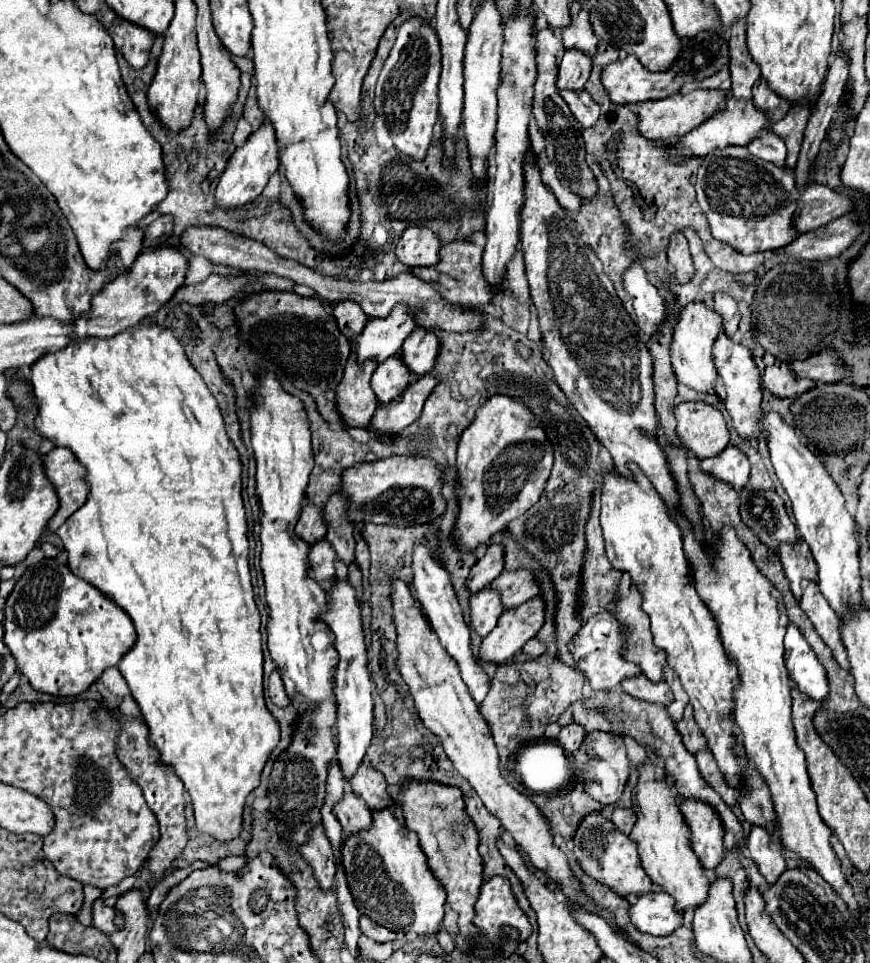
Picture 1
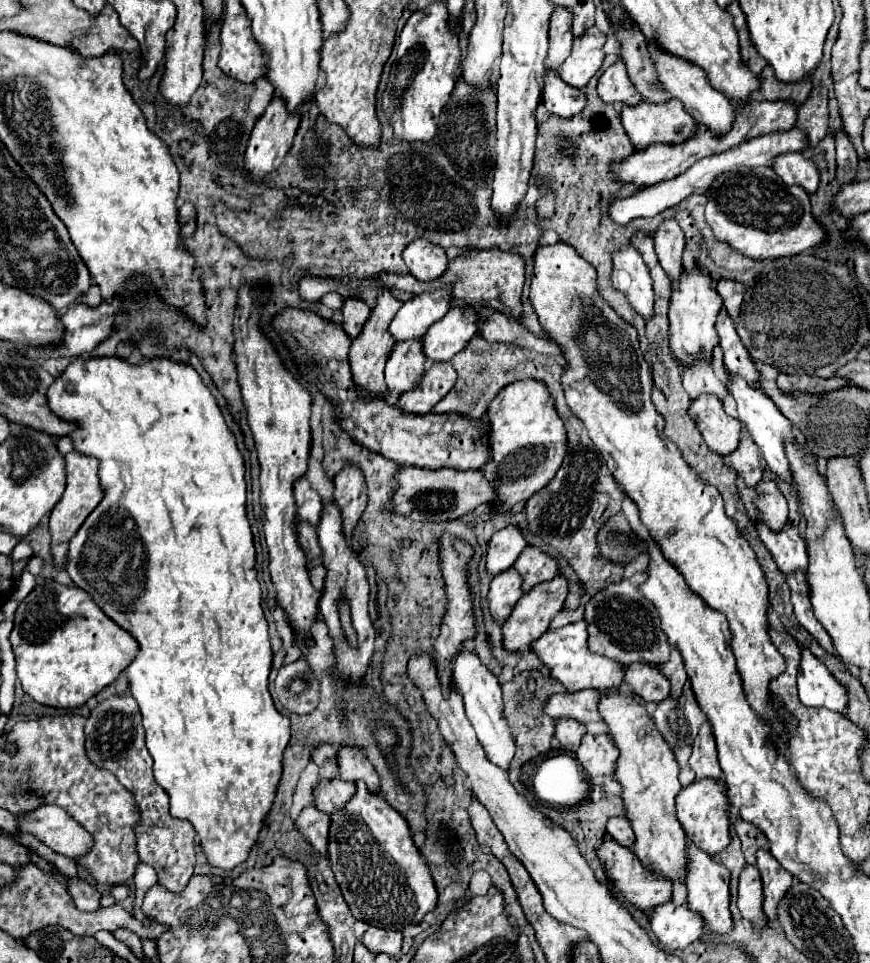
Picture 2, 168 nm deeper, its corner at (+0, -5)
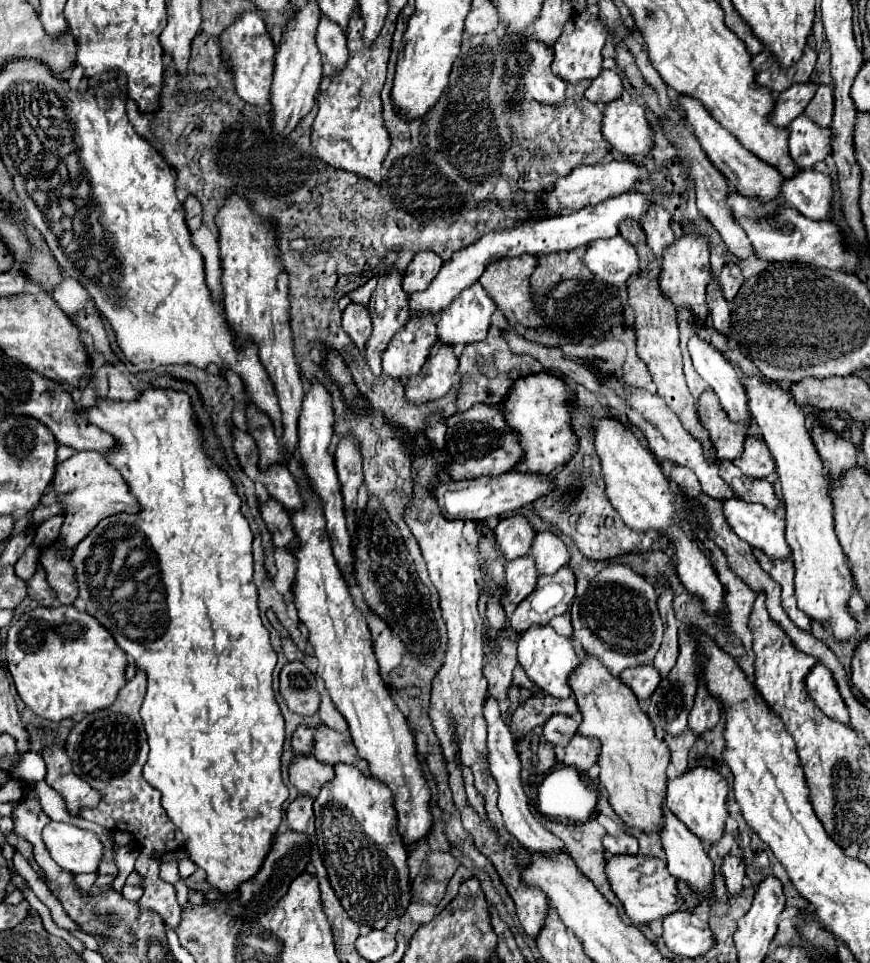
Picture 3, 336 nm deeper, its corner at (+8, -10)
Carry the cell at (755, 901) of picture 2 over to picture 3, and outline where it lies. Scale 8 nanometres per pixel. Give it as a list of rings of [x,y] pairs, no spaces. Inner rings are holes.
[[[727,855],[721,869],[723,869],[725,881],[727,881],[729,895],[739,897],[741,891],[743,891],[743,879],[745,879],[745,863],[743,863],[743,859],[737,857],[737,855]]]

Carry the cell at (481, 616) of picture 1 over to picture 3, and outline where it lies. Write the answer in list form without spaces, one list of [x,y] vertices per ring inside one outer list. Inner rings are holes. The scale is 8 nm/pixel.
[[[529,555],[509,561],[505,565],[505,595],[503,595],[503,599],[507,603],[517,605],[535,589],[535,581],[537,581],[537,569]]]

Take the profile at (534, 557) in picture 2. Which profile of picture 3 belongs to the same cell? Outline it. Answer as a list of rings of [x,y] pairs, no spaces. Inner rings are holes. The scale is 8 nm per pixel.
[[[537,533],[529,555],[535,559],[539,575],[553,575],[569,561],[565,543],[551,533]]]

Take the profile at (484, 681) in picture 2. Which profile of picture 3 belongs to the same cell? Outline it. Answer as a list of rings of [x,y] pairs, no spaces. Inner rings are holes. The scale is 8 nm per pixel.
[[[485,699],[483,715],[487,721],[487,763],[489,763],[489,771],[491,771],[493,779],[497,781],[497,787],[499,787],[499,811],[503,815],[507,831],[513,837],[517,837],[531,851],[547,853],[547,851],[563,849],[563,841],[557,839],[553,833],[549,833],[529,811],[527,797],[525,797],[525,791],[523,791],[521,781],[519,781],[521,761],[519,761],[517,749],[515,749],[515,735],[509,731],[507,723],[499,711],[499,703],[495,699]]]

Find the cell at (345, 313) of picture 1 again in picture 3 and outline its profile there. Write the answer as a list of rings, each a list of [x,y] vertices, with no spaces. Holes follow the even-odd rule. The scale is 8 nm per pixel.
[[[349,303],[347,309],[343,311],[341,327],[345,329],[345,333],[349,333],[349,337],[353,339],[353,343],[359,349],[363,349],[365,341],[371,335],[371,319],[369,319],[367,307],[357,305],[357,303]]]

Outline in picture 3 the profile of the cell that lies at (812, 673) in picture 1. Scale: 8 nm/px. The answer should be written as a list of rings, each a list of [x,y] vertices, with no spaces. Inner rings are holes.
[[[817,663],[805,677],[805,689],[811,697],[811,701],[815,701],[815,705],[825,713],[829,715],[831,719],[835,721],[841,721],[841,723],[847,723],[849,721],[849,715],[847,715],[847,707],[839,695],[839,689],[837,689],[837,683],[833,681],[833,675],[831,671]]]

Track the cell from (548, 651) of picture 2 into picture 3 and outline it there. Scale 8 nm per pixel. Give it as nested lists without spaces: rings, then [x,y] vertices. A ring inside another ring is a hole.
[[[551,625],[531,627],[519,637],[519,663],[525,669],[527,677],[551,697],[571,697],[573,691],[569,689],[569,675],[579,667],[581,659],[577,657],[571,637],[559,635]]]

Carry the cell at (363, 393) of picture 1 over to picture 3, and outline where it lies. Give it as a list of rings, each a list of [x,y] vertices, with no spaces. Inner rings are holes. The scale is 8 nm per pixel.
[[[391,269],[389,273],[381,275],[379,281],[377,281],[377,287],[371,295],[371,301],[369,301],[369,315],[371,315],[371,321],[373,321],[373,333],[365,345],[365,361],[371,369],[373,375],[381,375],[381,353],[385,351],[387,343],[393,339],[393,335],[405,327],[405,323],[409,321],[409,309],[407,309],[407,299],[409,295],[401,289],[401,273],[397,269]]]

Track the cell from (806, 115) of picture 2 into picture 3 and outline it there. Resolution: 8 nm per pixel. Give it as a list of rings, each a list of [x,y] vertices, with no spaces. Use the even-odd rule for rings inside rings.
[[[819,85],[815,97],[805,107],[805,115],[811,121],[815,121],[817,125],[829,127],[831,125],[831,117],[833,117],[833,87]]]

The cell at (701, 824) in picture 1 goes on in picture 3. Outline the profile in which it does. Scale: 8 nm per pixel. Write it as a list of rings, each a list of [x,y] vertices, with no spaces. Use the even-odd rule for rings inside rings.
[[[695,767],[679,775],[677,779],[671,779],[667,783],[667,797],[665,807],[687,825],[687,829],[697,835],[705,845],[713,845],[721,841],[725,833],[725,821],[729,817],[727,813],[727,781],[715,771],[707,767]]]

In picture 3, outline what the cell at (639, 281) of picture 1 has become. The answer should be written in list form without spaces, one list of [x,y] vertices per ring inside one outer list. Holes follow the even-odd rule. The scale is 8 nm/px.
[[[621,235],[593,241],[585,253],[585,263],[599,281],[615,289],[627,289],[629,279],[639,273],[637,251]]]

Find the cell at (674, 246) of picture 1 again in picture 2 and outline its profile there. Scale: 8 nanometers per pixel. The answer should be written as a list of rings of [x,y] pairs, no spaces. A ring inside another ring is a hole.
[[[673,218],[663,220],[661,226],[653,232],[653,242],[655,242],[659,264],[673,280],[677,280],[677,276],[683,272],[681,256],[685,248],[685,238],[683,238],[679,224]]]

